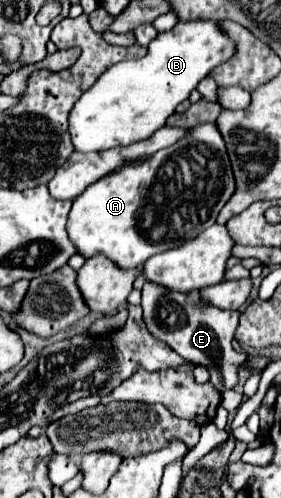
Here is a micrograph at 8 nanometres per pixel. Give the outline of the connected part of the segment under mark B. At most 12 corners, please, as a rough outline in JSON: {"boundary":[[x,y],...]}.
{"boundary":[[214,20],[178,22],[76,102],[78,152],[146,140],[236,52]]}

